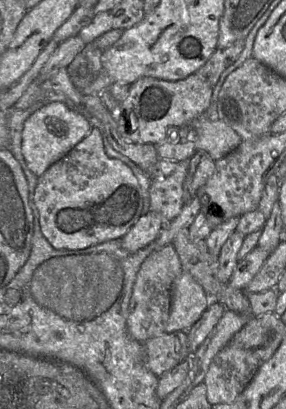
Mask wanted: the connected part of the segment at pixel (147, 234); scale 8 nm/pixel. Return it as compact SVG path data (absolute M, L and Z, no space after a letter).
M153 211L142 214L129 231L119 239L121 246L128 252L136 252L157 239L164 222L162 217Z

